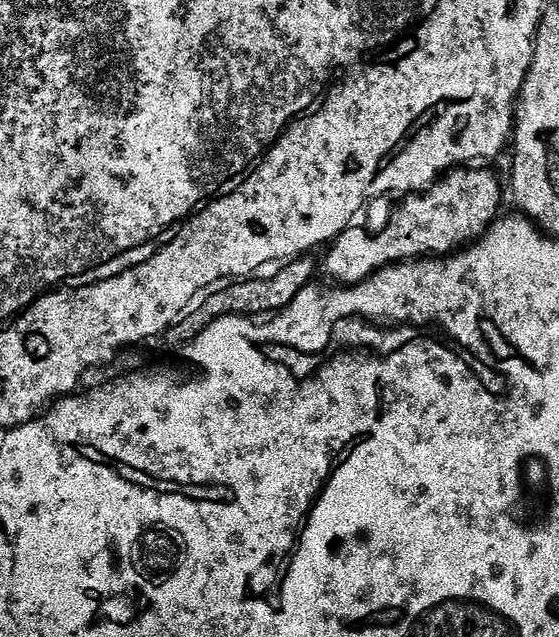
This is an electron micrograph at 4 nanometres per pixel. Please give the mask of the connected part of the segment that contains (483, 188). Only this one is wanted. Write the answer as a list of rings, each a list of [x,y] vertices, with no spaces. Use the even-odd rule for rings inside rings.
[[[489,167],[452,168],[421,192],[403,195],[402,205],[395,210],[386,228],[375,236],[359,226],[337,233],[336,239],[325,249],[326,261],[323,264],[321,261],[321,271],[323,268],[334,279],[331,281],[349,286],[359,284],[389,264],[448,256],[467,247],[490,229],[502,204],[502,188],[486,168]]]

